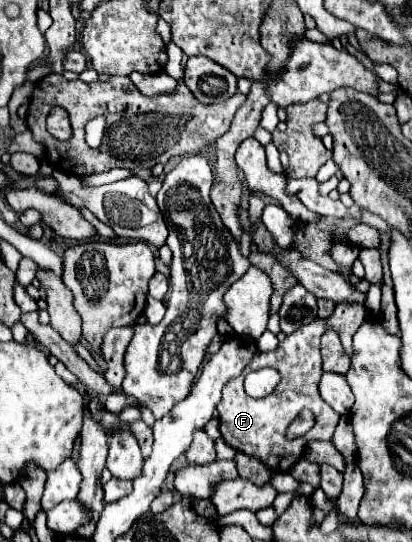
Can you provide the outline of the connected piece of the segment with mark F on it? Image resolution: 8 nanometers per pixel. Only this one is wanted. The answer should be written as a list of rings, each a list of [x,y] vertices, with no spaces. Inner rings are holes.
[[[304,325],[296,329],[294,333],[290,333],[284,341],[280,341],[276,351],[256,355],[256,369],[274,367],[282,375],[282,381],[274,389],[274,393],[270,393],[268,397],[252,399],[246,395],[244,377],[250,373],[252,369],[250,365],[242,371],[242,375],[232,379],[232,383],[226,383],[222,391],[222,401],[218,403],[222,439],[228,445],[232,445],[236,451],[256,457],[274,473],[288,473],[294,467],[294,463],[298,463],[298,459],[304,455],[308,441],[314,441],[314,439],[332,441],[334,429],[338,425],[340,415],[336,415],[336,411],[330,411],[330,405],[318,393],[318,383],[324,373],[322,357],[320,357],[320,337],[322,335],[316,335],[316,331],[308,331],[308,325]],[[302,409],[310,409],[314,413],[316,425],[304,437],[288,441],[284,437],[286,427]]]

